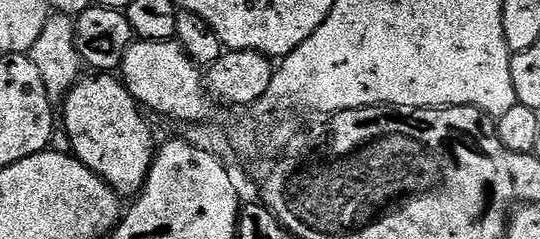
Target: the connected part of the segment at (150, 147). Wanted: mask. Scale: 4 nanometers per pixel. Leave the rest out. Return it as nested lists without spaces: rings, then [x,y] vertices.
[[[91,74],[88,80],[80,79],[63,97],[61,107],[61,128],[72,143],[74,159],[93,170],[120,197],[138,196],[155,161],[157,141],[151,137],[151,128],[143,121],[144,113],[122,79],[111,74]]]

